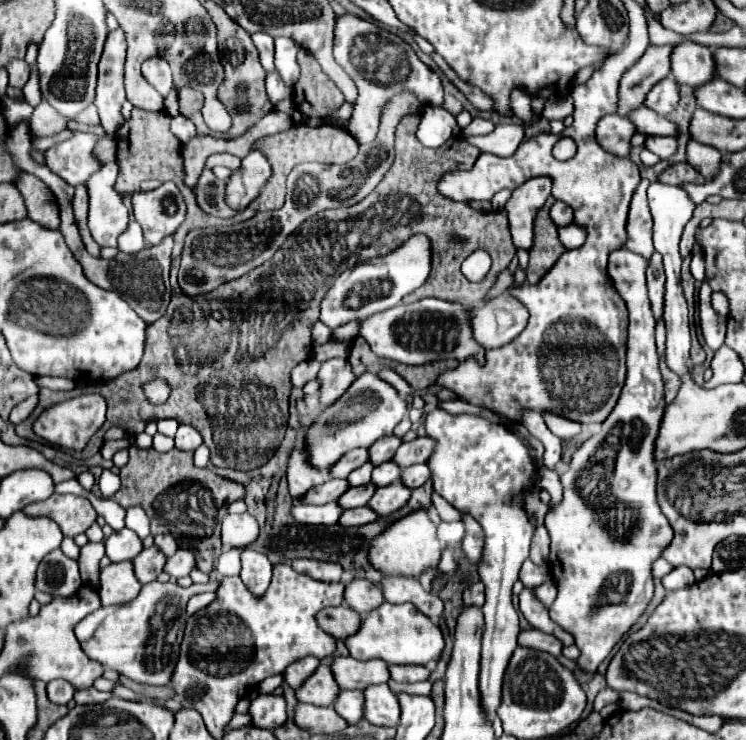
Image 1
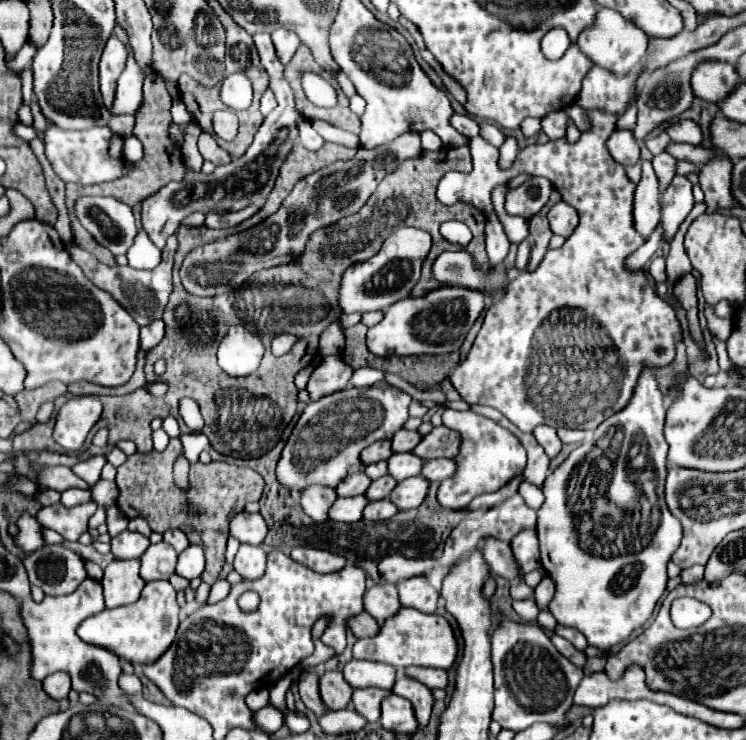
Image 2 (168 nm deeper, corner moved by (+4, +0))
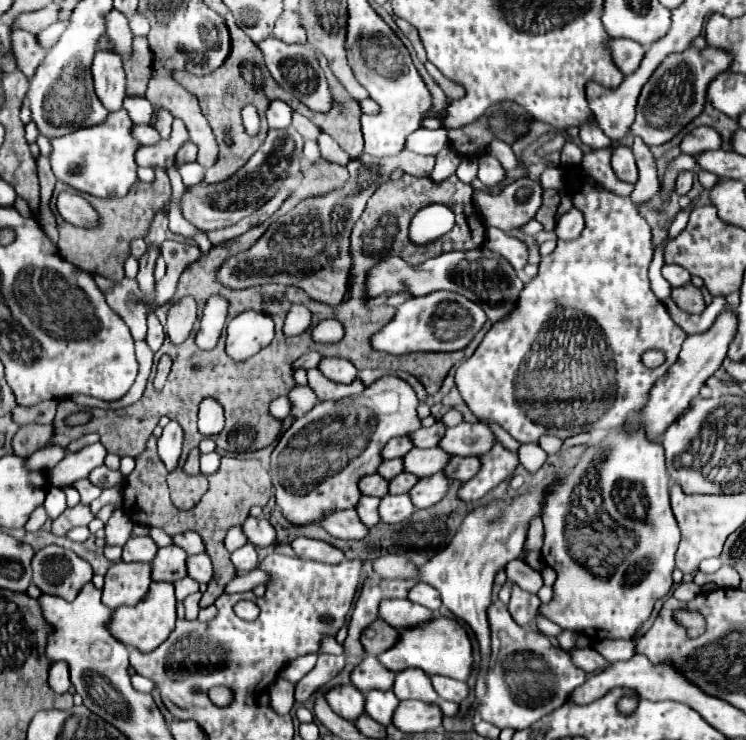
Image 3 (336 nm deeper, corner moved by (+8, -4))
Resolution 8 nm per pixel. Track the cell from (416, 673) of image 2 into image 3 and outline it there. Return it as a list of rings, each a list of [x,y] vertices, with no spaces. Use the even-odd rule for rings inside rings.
[[[432,675],[430,679],[432,679],[432,687],[440,695],[440,699],[462,703],[468,697],[468,685],[464,681],[456,681],[450,677],[440,677],[440,675]]]

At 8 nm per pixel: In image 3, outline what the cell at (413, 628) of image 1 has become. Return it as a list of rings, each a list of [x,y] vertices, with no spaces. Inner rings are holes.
[[[434,617],[426,623],[402,629],[398,633],[398,641],[394,643],[394,647],[378,655],[378,661],[394,673],[400,673],[408,667],[418,667],[426,671],[426,675],[444,675],[466,681],[472,665],[472,645],[466,631],[456,623],[456,619]]]

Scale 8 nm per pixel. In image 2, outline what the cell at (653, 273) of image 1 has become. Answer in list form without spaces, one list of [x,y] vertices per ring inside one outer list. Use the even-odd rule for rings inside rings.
[[[658,257],[658,259],[654,259],[648,271],[650,271],[650,275],[654,277],[654,281],[666,281],[666,267],[664,267],[664,257]]]

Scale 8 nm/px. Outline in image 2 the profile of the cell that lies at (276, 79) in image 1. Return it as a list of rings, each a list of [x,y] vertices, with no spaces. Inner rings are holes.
[[[268,89],[268,91],[262,95],[262,99],[260,99],[260,111],[262,111],[262,115],[266,117],[274,107],[276,107],[276,97],[274,97],[272,89]]]

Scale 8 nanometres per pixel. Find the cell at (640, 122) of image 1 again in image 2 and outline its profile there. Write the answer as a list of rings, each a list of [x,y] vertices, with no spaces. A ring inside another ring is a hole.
[[[684,119],[678,121],[674,125],[668,127],[668,135],[672,137],[674,143],[692,143],[692,145],[700,145],[704,135],[698,123],[694,123],[692,119]]]

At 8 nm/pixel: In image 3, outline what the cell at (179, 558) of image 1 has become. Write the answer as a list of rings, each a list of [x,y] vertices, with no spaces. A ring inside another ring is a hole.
[[[200,553],[200,555],[190,555],[186,559],[186,573],[188,577],[192,577],[194,581],[206,585],[212,577],[212,563],[210,563],[210,557],[206,553]]]

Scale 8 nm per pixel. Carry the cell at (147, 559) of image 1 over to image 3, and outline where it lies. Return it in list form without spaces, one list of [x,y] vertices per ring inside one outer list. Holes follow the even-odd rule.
[[[168,545],[158,549],[152,565],[152,581],[170,581],[182,579],[186,575],[186,553],[176,547]]]

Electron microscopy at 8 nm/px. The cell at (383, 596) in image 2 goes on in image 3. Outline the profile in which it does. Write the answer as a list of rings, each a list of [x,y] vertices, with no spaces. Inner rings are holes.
[[[382,599],[378,605],[378,613],[380,613],[380,619],[386,621],[396,631],[414,627],[418,623],[432,619],[432,611],[416,603],[410,603],[408,599]]]

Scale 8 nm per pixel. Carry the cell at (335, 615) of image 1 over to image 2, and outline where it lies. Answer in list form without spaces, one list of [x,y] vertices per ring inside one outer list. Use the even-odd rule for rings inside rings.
[[[362,611],[362,613],[356,615],[354,619],[350,619],[348,627],[352,629],[352,633],[354,633],[358,639],[360,639],[360,637],[378,635],[378,631],[380,631],[380,625],[376,623],[376,619],[374,619],[370,613],[366,613],[366,611]]]

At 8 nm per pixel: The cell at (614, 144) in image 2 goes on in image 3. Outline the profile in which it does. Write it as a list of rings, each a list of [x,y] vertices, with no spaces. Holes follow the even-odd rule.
[[[616,145],[616,147],[612,149],[612,169],[614,169],[614,173],[616,173],[622,181],[636,183],[636,179],[638,179],[638,169],[636,169],[634,155],[632,155],[630,147],[626,147],[626,145]]]

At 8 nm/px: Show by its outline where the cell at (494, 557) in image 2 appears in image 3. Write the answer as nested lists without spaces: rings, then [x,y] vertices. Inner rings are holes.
[[[514,559],[510,561],[506,567],[506,577],[510,583],[518,585],[520,589],[528,591],[528,593],[538,593],[538,589],[542,587],[542,577],[538,571],[534,571],[526,561],[522,559]]]

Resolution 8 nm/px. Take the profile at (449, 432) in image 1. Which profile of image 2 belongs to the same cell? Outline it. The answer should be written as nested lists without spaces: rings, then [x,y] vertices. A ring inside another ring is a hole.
[[[446,409],[442,419],[446,427],[458,429],[458,433],[462,435],[462,453],[454,457],[458,459],[458,463],[462,463],[462,467],[458,467],[458,475],[454,475],[454,479],[442,481],[438,489],[440,505],[450,509],[461,509],[474,497],[482,493],[496,492],[500,487],[510,483],[514,477],[520,477],[520,473],[526,467],[526,451],[508,429],[474,411]]]

